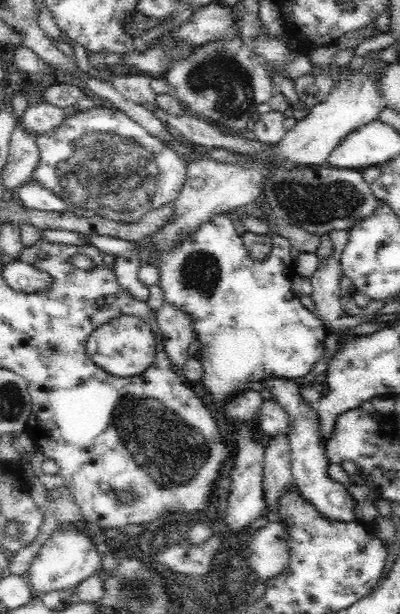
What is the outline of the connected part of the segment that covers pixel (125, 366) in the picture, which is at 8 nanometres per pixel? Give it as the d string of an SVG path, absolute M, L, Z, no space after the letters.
M123 314L93 330L86 342L86 354L92 362L113 377L138 376L155 362L156 337L148 322Z

